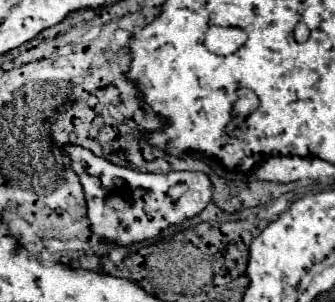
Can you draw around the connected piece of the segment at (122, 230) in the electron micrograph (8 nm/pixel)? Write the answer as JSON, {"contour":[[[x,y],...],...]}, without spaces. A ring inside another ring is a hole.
{"contour":[[[67,144],[60,148],[64,158],[70,160],[72,170],[78,174],[88,202],[88,220],[92,234],[116,246],[130,246],[136,242],[150,240],[158,236],[164,228],[184,222],[200,214],[212,200],[212,184],[202,172],[168,172],[168,174],[144,174],[130,168],[116,166],[96,158],[92,152],[80,146]],[[174,184],[184,184],[186,192],[178,202],[172,202],[168,188]]]}

